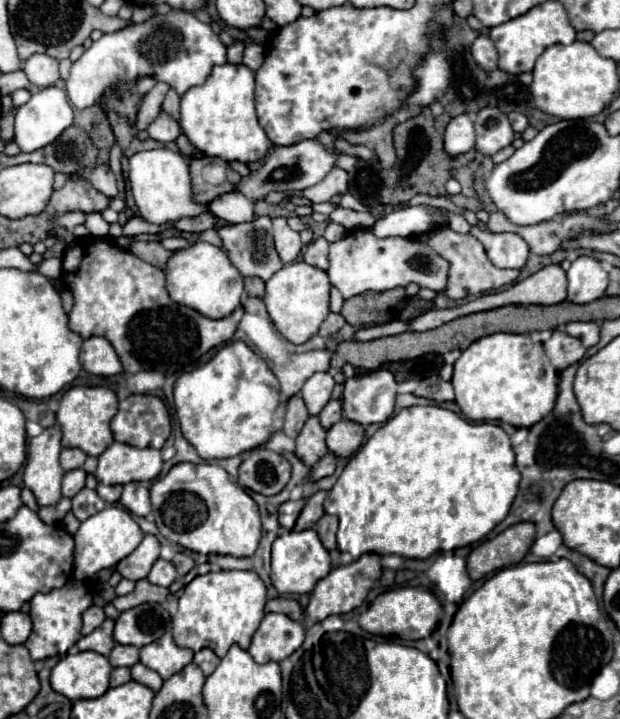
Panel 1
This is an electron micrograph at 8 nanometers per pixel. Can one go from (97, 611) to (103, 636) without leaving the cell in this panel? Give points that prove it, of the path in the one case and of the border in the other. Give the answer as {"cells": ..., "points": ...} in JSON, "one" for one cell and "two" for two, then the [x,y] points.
{"cells":"two","points":[[82,636],[88,636],[89,634],[91,634],[91,632],[93,632],[95,628],[101,626],[101,624],[106,620],[106,618]]}

